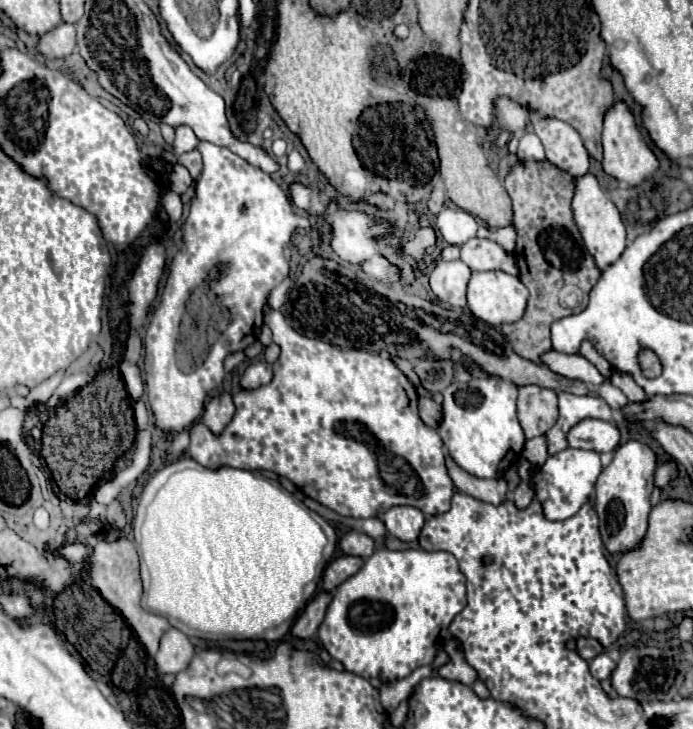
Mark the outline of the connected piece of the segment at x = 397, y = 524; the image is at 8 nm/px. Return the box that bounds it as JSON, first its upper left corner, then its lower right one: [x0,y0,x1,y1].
[383,507,425,543]

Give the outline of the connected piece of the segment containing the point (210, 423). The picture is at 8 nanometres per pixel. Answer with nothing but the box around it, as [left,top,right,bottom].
[203,393,235,435]

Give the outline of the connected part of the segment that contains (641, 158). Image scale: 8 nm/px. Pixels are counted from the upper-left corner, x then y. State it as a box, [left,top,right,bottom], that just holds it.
[603,101,659,185]

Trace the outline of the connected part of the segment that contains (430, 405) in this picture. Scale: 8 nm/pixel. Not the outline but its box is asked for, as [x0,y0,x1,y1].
[419,395,441,427]

